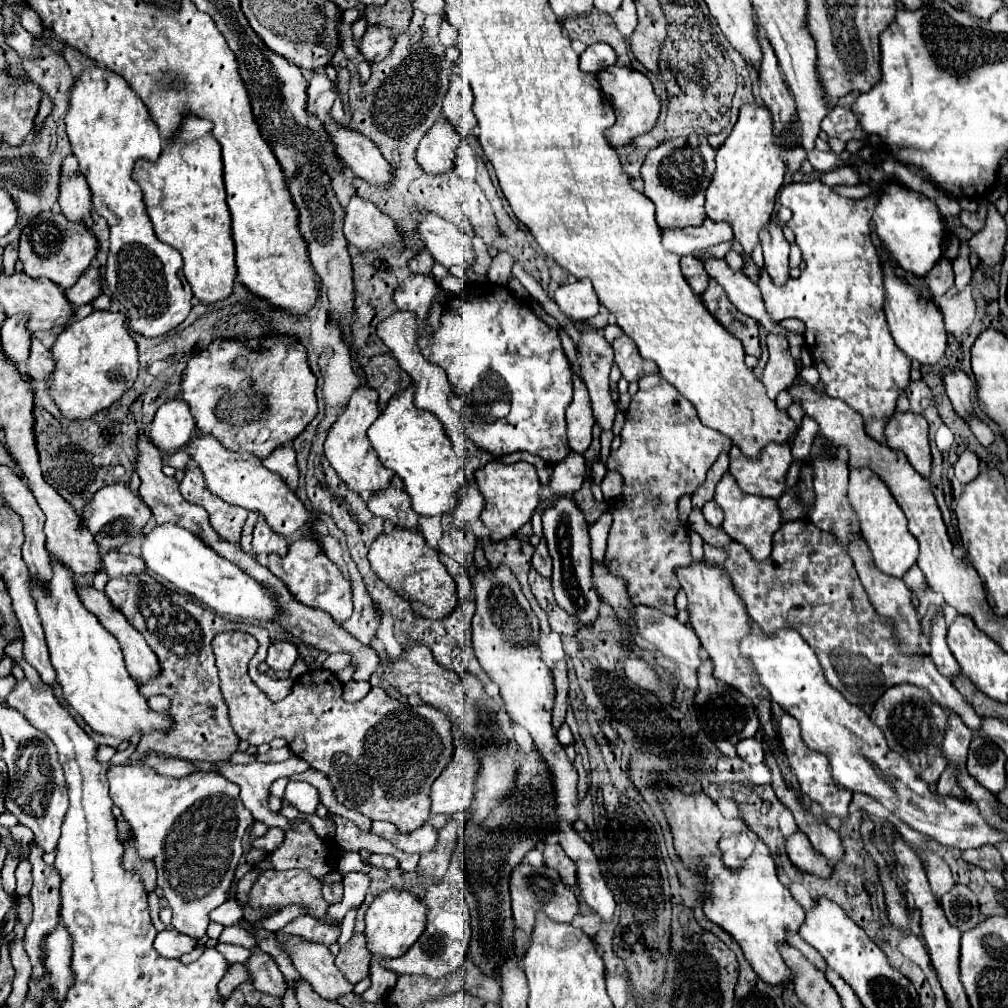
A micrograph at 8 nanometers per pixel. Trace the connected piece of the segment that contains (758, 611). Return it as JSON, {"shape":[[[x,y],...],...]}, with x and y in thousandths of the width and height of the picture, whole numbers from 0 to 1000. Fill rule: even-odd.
{"shape":[[[787,516],[787,518],[777,518],[775,524],[769,528],[767,548],[759,558],[749,558],[745,550],[733,538],[725,538],[723,542],[717,542],[717,548],[721,550],[721,556],[713,560],[713,563],[725,573],[729,587],[739,597],[743,613],[751,617],[759,629],[765,629],[773,623],[791,625],[797,631],[797,635],[809,645],[820,677],[828,685],[832,685],[844,698],[854,698],[854,696],[866,698],[874,690],[874,683],[880,685],[884,681],[902,677],[912,683],[918,683],[926,690],[926,694],[930,694],[932,698],[945,702],[963,724],[971,724],[973,712],[965,706],[965,702],[961,702],[961,698],[943,681],[943,677],[930,667],[928,659],[924,657],[920,649],[916,651],[914,657],[894,651],[886,635],[884,619],[866,605],[850,573],[850,567],[846,563],[846,558],[840,546],[834,540],[830,540],[826,530],[814,528],[813,524],[803,520],[803,516]]]}

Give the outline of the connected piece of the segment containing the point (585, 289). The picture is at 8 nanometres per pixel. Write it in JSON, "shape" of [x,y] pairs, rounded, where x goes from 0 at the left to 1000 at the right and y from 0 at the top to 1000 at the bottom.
{"shape":[[[574,278],[570,282],[555,284],[549,292],[555,308],[568,319],[584,317],[594,310],[594,298],[588,290],[584,278]]]}

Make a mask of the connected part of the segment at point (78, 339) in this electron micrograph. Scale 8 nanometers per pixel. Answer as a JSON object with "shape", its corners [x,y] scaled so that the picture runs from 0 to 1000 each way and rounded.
{"shape":[[[92,308],[86,315],[68,321],[53,341],[53,357],[57,359],[57,365],[49,387],[63,413],[68,417],[84,417],[94,409],[108,405],[136,377],[136,339],[128,331],[124,319],[120,310]]]}

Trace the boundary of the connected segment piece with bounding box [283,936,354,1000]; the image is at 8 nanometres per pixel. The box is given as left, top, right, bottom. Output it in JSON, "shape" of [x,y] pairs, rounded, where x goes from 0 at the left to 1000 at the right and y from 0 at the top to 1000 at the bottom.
{"shape":[[[285,929],[281,937],[295,964],[311,978],[318,990],[334,992],[334,988],[350,984],[351,977],[338,968],[330,956],[332,948],[322,937],[307,935],[299,929]]]}

